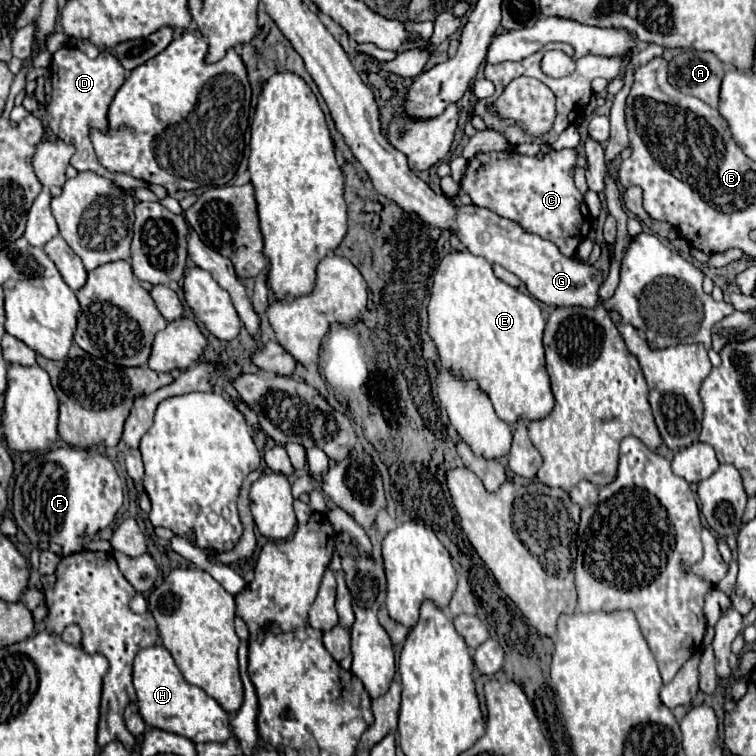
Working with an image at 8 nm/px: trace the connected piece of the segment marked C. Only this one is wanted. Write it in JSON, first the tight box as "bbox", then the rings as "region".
{"bbox":[460,150,591,256],"region":[[[553,150],[547,152],[545,158],[523,156],[519,152],[479,152],[468,161],[460,193],[469,194],[475,206],[489,208],[495,214],[513,220],[525,232],[555,242],[563,256],[573,256],[581,240],[585,240],[591,230],[587,204],[571,178],[575,160],[577,150]]]}

